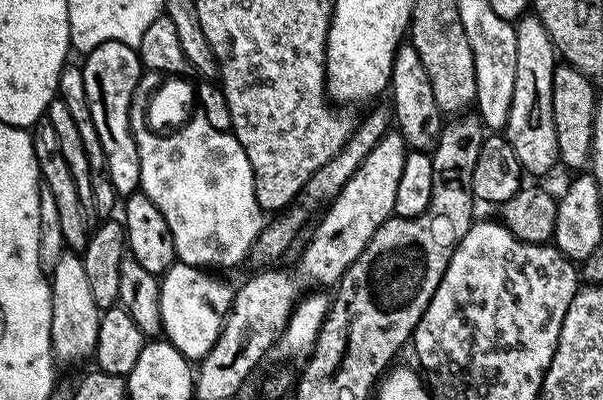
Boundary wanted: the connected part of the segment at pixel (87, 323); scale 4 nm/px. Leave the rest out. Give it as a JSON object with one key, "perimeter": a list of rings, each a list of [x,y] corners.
{"perimeter":[[[64,252],[56,260],[54,273],[49,275],[50,299],[52,300],[52,348],[55,359],[62,362],[82,362],[89,359],[96,348],[96,332],[100,328],[101,313],[92,297],[92,287],[84,273],[82,255]]]}

